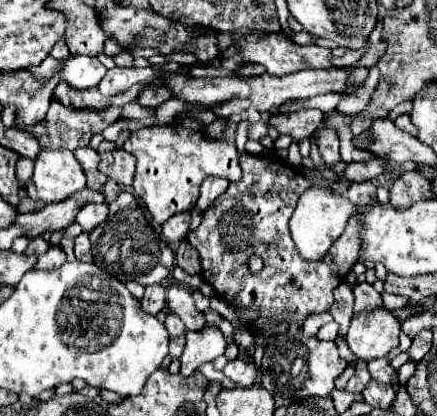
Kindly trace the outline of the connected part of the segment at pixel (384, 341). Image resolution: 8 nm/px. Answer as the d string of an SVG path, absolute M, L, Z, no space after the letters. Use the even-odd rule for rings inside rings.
M387 309L359 313L353 315L347 345L361 361L387 357L387 353L399 345L399 331L399 321L395 321Z

